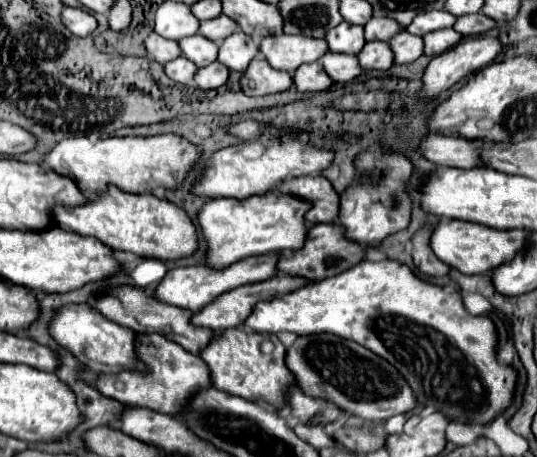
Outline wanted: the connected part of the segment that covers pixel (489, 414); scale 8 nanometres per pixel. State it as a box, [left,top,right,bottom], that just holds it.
[244,259,518,425]

